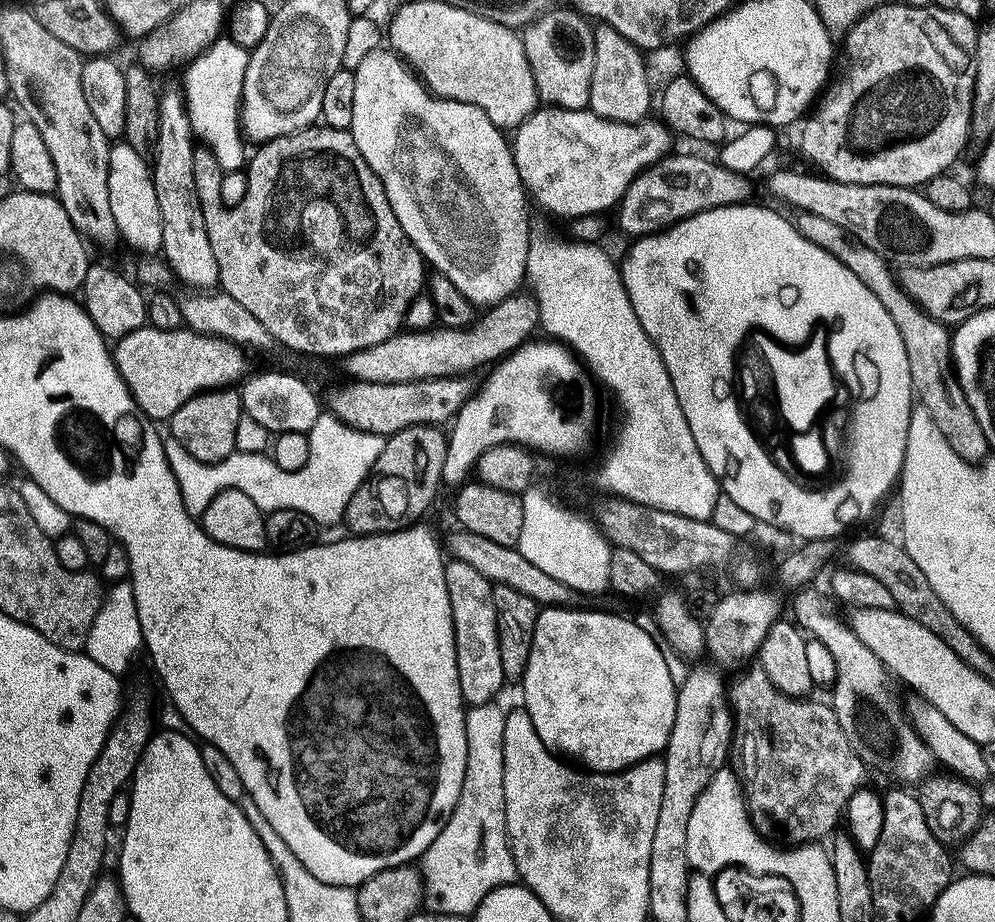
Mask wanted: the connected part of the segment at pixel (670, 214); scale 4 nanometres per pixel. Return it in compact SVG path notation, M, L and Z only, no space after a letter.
M673 154L650 166L632 183L633 237L655 236L683 220L719 208L733 208L753 199L751 179L747 175L731 172L715 159Z

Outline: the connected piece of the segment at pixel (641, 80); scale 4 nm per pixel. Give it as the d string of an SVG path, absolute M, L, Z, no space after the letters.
M600 26L595 29L595 33L594 80L590 86L588 108L595 116L615 124L645 123L649 119L648 111L652 104L654 108L652 84L648 81L648 68L644 65L645 53L612 28Z

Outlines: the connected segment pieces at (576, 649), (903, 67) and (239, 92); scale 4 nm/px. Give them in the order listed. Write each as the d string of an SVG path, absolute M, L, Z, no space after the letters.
M565 606L562 608L545 607L541 611L538 618L538 626L534 630L530 662L522 681L522 687L524 687L524 701L522 701L522 704L534 722L534 730L538 730L538 738L542 738L544 745L553 754L561 758L567 758L569 761L577 760L577 762L572 762L583 766L593 774L610 776L613 772L625 772L628 768L641 764L643 760L650 760L667 753L668 743L674 734L678 682L670 674L668 656L666 652L663 652L656 645L657 637L655 635L652 637L646 629L639 628L634 621L627 620L624 616L611 616L608 612L579 612L578 609L579 607L576 606Z
M885 2L881 8L869 12L852 27L851 32L843 37L844 53L841 56L839 53L834 79L827 85L818 107L807 117L806 123L803 125L803 127L805 126L804 133L800 136L801 154L810 163L817 164L821 168L819 171L827 179L836 180L838 183L857 184L858 186L898 186L899 188L919 189L921 186L929 184L932 179L951 173L952 167L959 162L960 155L967 150L968 142L970 143L973 139L972 103L975 98L977 31L978 24L975 24L964 13L964 10L940 9L935 6L915 8L905 2L899 2L899 4Z
M221 38L211 48L206 49L199 58L187 65L183 73L185 76L182 96L187 101L192 131L212 153L221 173L224 174L245 171L246 161L250 156L250 152L244 149L246 138L241 129L243 88L249 55L249 51L236 45L233 40Z

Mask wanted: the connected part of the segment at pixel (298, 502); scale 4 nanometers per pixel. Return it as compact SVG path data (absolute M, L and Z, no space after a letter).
M323 414L320 418L318 418L317 425L314 426L312 432L310 433L310 462L306 462L306 466L302 470L298 470L297 472L287 472L286 470L282 470L279 466L277 466L275 460L272 459L271 455L268 454L246 454L245 452L237 452L235 456L231 456L230 458L226 458L221 464L203 464L202 462L198 462L190 453L186 451L183 446L177 442L177 440L168 438L164 440L164 453L166 454L166 458L168 459L168 465L170 466L170 470L174 474L174 478L178 482L178 486L180 487L180 493L182 494L182 498L184 499L184 509L188 511L193 518L202 518L210 506L210 502L214 502L214 498L218 498L218 494L220 492L241 492L242 494L246 494L246 498L251 498L254 501L254 506L258 506L262 509L265 515L270 513L276 513L278 510L286 510L289 508L290 510L298 510L302 514L306 514L310 518L314 518L314 522L321 526L327 526L327 524L340 524L343 521L344 515L346 514L346 510L350 506L350 502L354 498L356 494L358 494L358 490L363 488L365 484L368 483L370 477L376 471L376 463L378 462L378 458L382 458L382 450L384 449L384 445L386 443L385 437L383 436L375 436L372 433L362 433L358 431L358 429L348 428L343 424L342 421L336 420L335 417L331 414Z

